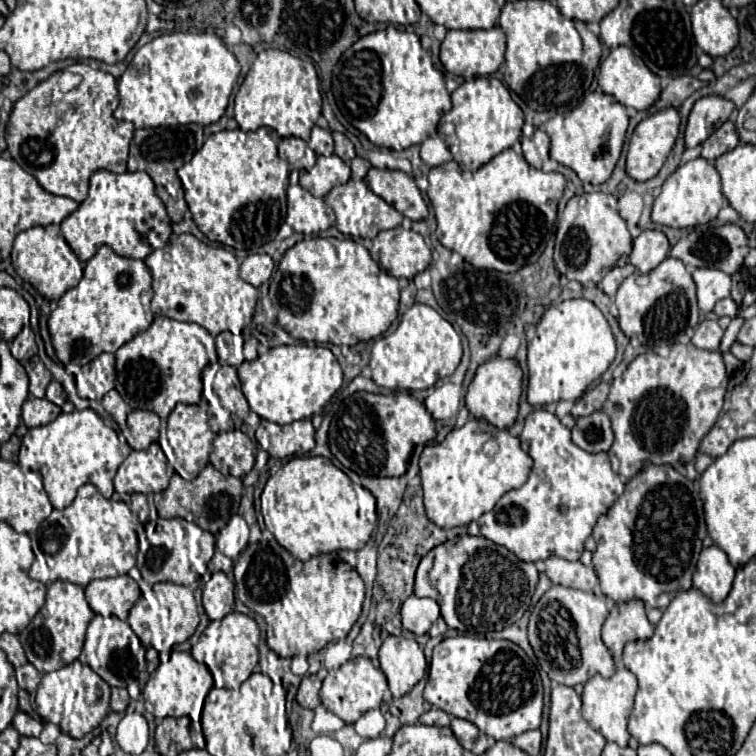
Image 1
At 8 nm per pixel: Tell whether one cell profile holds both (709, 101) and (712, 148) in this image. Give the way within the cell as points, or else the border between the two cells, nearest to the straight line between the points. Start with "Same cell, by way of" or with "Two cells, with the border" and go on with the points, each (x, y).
Two cells, with the border (702, 145), (712, 132), (715, 132), (724, 122), (729, 120)

